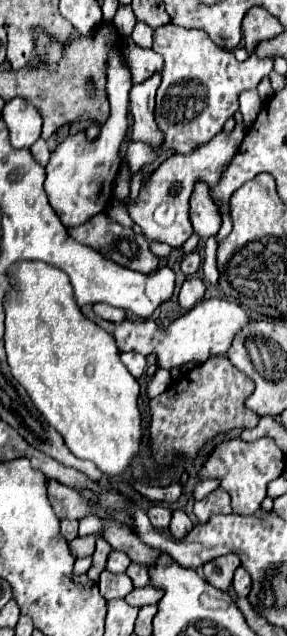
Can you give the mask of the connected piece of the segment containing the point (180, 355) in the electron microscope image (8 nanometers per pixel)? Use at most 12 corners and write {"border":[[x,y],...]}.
{"border":[[202,300],[168,328],[102,320],[120,352],[172,372],[226,354],[250,322],[232,300]]}

